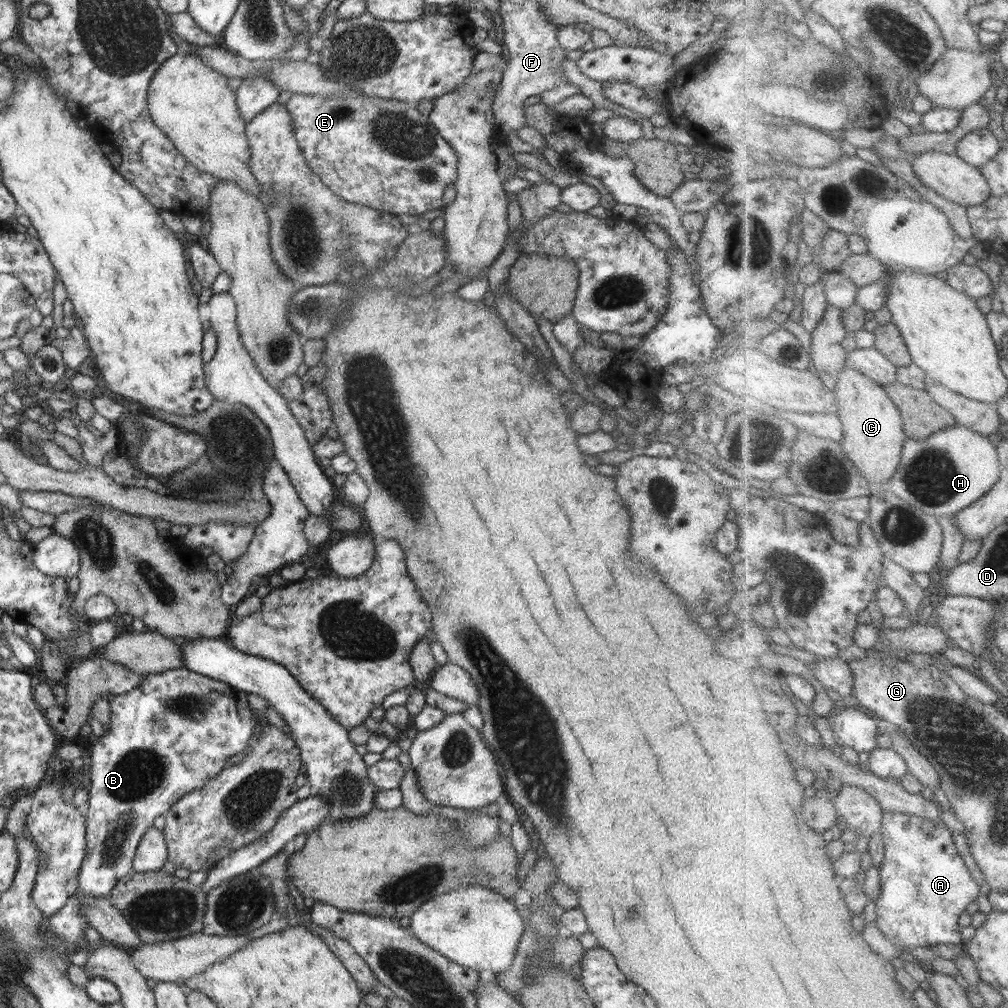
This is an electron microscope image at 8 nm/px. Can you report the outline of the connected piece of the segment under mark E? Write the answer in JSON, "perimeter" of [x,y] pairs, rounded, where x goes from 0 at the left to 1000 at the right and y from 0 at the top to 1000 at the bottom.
{"perimeter":[[[291,93],[283,104],[292,122],[300,155],[336,196],[382,211],[412,215],[440,205],[440,188],[453,178],[454,154],[414,107],[391,98],[373,103],[367,96],[361,95],[319,97],[305,93]]]}

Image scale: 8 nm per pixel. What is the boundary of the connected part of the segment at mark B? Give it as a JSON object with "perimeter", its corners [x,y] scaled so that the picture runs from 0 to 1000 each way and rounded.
{"perimeter":[[[185,663],[167,665],[161,669],[151,668],[143,670],[141,671],[141,677],[137,681],[134,681],[130,686],[113,689],[107,695],[110,704],[108,715],[103,720],[103,728],[97,731],[95,738],[93,738],[91,744],[89,744],[89,746],[91,746],[91,748],[89,748],[89,763],[87,764],[89,767],[89,784],[87,785],[88,793],[83,801],[86,817],[84,829],[86,835],[85,847],[83,853],[80,855],[77,871],[71,880],[74,885],[70,886],[65,899],[62,900],[62,902],[58,904],[58,906],[52,908],[52,910],[46,911],[46,916],[44,916],[46,920],[46,929],[51,930],[58,938],[64,939],[64,942],[70,943],[71,946],[88,938],[84,928],[85,922],[87,919],[89,920],[89,918],[87,918],[87,916],[83,914],[83,910],[81,910],[81,893],[89,893],[89,891],[107,891],[118,873],[132,864],[132,853],[135,849],[134,845],[136,839],[139,837],[140,831],[145,827],[145,824],[152,819],[155,811],[164,809],[178,792],[181,792],[184,788],[195,782],[199,782],[209,772],[216,770],[216,768],[227,759],[226,754],[229,750],[241,744],[245,744],[245,742],[250,739],[250,734],[255,730],[256,723],[258,723],[258,719],[260,719],[262,715],[258,707],[250,705],[248,698],[240,698],[236,695],[234,687],[224,678],[210,675],[210,673],[192,668]]]}

